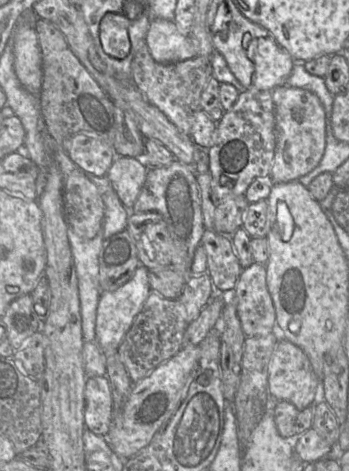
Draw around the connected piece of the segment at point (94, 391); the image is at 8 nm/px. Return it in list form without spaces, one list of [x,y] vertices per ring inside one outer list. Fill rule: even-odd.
[[[106,376],[87,377],[84,424],[96,435],[105,436],[112,423],[113,399]]]

